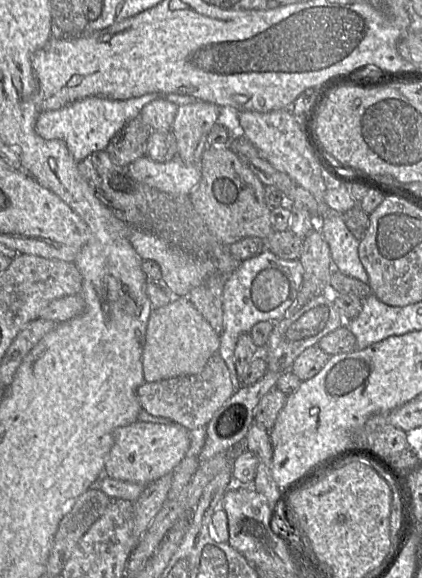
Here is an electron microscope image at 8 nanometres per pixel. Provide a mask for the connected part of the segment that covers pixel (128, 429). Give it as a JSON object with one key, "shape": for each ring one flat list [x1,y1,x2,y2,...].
{"shape":[[137,421,113,432,114,445,105,470,111,478,149,485,171,473,184,459,190,446,190,430,179,423,159,424]]}

